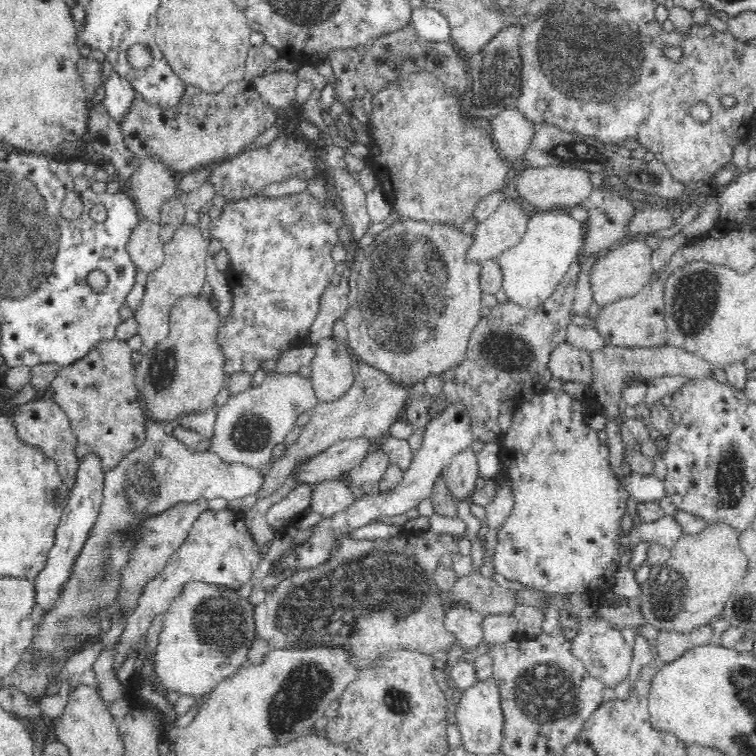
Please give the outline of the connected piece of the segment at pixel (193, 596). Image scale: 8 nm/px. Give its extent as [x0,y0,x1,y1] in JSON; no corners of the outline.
[154,581,254,701]

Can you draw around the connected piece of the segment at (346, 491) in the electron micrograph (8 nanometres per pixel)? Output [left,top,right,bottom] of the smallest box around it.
[309,478,353,516]

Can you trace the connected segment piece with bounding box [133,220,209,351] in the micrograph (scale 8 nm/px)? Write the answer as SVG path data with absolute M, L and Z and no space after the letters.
M184 221L170 238L163 244L163 264L156 270L148 273L144 292L138 300L138 308L133 312L134 326L139 330L141 339L143 340L143 351L150 350L158 341L166 338L169 333L169 320L171 319L171 308L176 298L184 296L184 294L200 294L202 285L207 281L207 259L208 241L205 238L205 232L197 227L194 222Z

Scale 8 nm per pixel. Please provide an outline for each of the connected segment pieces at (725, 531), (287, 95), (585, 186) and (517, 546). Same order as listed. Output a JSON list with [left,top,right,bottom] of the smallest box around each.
[[641,521,749,636],[251,67,302,112],[515,166,593,211],[491,389,627,597]]

